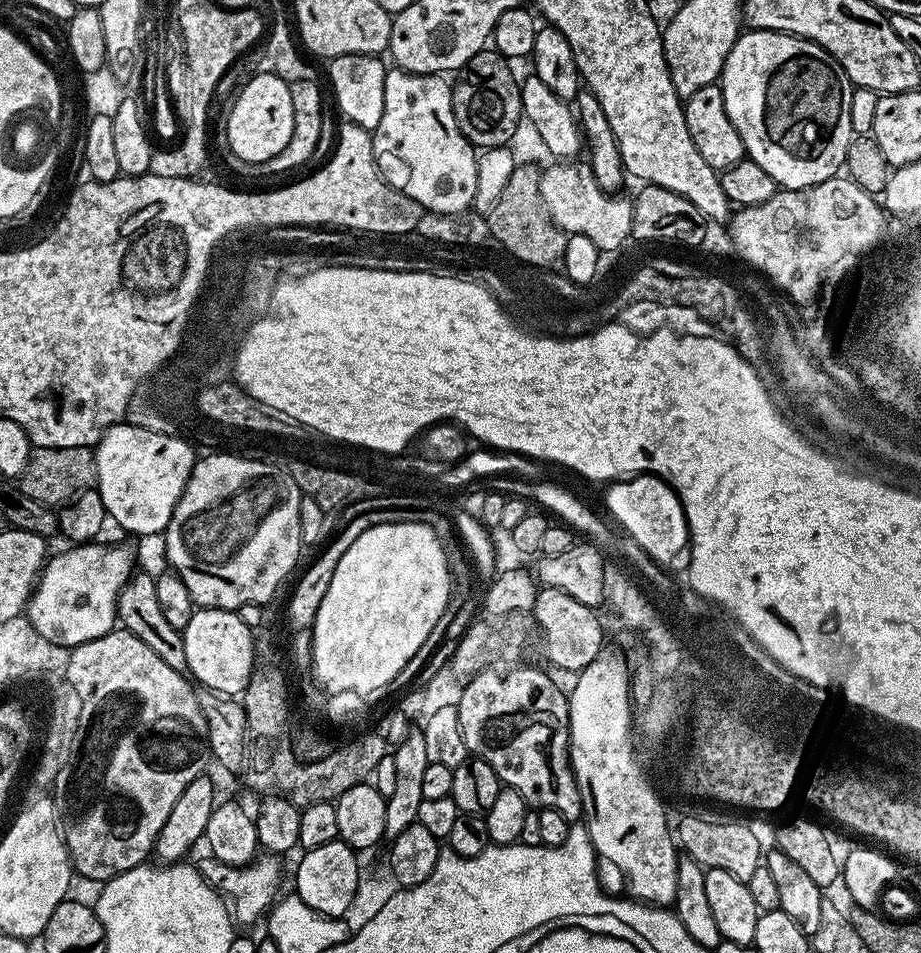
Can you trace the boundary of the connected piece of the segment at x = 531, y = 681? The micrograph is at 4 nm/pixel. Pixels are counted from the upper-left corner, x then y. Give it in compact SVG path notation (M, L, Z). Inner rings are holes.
M516 668L513 672L508 672L505 676L499 676L499 671L485 670L479 676L471 677L467 681L468 684L464 688L464 693L461 694L460 700L456 704L457 717L460 720L462 738L468 747L469 753L475 759L485 760L492 767L494 774L498 774L501 785L518 790L518 794L522 794L524 803L531 806L533 809L552 809L558 814L564 816L569 822L579 821L581 819L584 807L582 806L582 798L580 791L576 785L576 779L572 773L572 761L568 759L568 698L565 689L560 689L550 677L544 672L539 672L536 668Z

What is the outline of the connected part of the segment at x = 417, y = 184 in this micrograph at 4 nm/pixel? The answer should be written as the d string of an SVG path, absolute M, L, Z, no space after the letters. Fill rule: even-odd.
M398 67L386 71L386 86L382 102L382 118L372 132L372 157L386 183L395 185L396 164L401 168L399 187L414 202L418 202L425 212L438 214L458 214L473 207L478 186L476 169L477 149L463 136L452 109L451 83L447 84L443 75L419 76L404 72Z

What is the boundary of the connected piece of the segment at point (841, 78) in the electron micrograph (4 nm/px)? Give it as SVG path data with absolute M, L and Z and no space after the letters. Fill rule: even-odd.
M745 31L736 37L730 54L724 59L724 70L720 73L718 83L726 102L726 114L730 114L730 122L734 122L734 130L738 130L738 134L742 138L747 159L758 162L758 166L762 166L762 170L766 170L766 174L770 174L770 178L774 178L774 182L781 189L812 188L818 182L826 182L844 168L846 150L854 135L850 126L850 98L854 86L849 82L848 75L840 69L839 64L827 52L822 51L817 44L785 32Z

